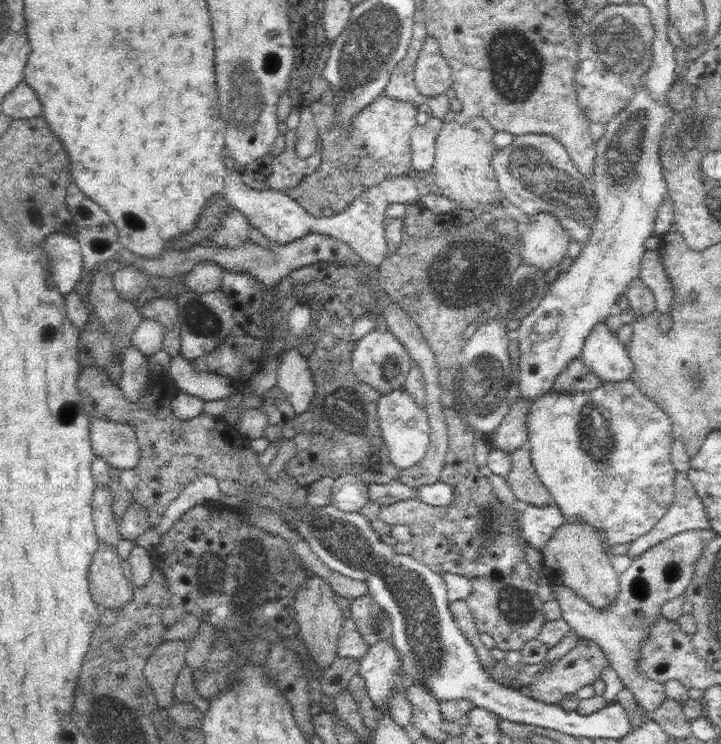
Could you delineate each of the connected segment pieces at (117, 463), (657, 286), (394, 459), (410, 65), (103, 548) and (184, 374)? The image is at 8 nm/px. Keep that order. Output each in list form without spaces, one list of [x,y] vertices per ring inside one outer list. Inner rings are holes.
[[[105,416],[91,418],[89,444],[93,456],[101,458],[109,468],[135,470],[141,458],[137,434],[131,426],[113,422]]]
[[[645,250],[639,270],[641,270],[639,280],[643,280],[653,290],[657,316],[661,316],[661,314],[667,316],[669,310],[671,310],[671,306],[673,306],[673,290],[671,290],[669,276],[663,270],[661,254],[657,250],[653,250],[653,252]]]
[[[401,388],[377,398],[377,428],[381,434],[381,442],[387,448],[387,456],[391,466],[401,470],[415,468],[429,448],[429,420],[423,406],[415,404],[415,400]]]
[[[421,18],[415,20],[413,24],[413,34],[411,34],[411,42],[407,48],[407,54],[401,62],[397,62],[397,66],[391,70],[389,76],[389,84],[385,86],[385,96],[391,100],[401,100],[401,102],[409,102],[413,108],[419,108],[423,104],[427,104],[427,98],[421,96],[415,90],[415,80],[413,80],[413,72],[415,72],[415,62],[417,56],[423,48],[427,34],[425,34],[425,26],[421,22]]]
[[[99,544],[97,552],[93,554],[91,566],[89,566],[89,592],[95,604],[109,608],[109,610],[119,610],[127,606],[133,600],[133,590],[125,582],[123,568],[121,568],[121,558],[117,556],[117,550],[113,544]]]
[[[181,354],[171,356],[171,366],[167,368],[165,376],[171,378],[181,392],[197,396],[205,404],[211,400],[227,398],[235,392],[229,376],[211,374],[211,372],[195,372],[193,360],[185,360]]]

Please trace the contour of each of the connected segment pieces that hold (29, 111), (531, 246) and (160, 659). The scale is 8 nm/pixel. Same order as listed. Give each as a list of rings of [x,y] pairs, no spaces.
[[[19,82],[3,100],[1,100],[1,114],[9,116],[11,120],[17,118],[35,118],[41,114],[41,104],[25,82]]]
[[[551,212],[533,214],[529,220],[531,222],[523,226],[521,232],[521,262],[543,272],[557,268],[557,264],[567,258],[567,248],[571,242],[565,234],[565,228]]]
[[[165,640],[155,648],[155,652],[149,656],[143,676],[147,678],[147,684],[153,690],[153,696],[161,710],[167,710],[173,706],[175,696],[175,680],[179,672],[187,666],[185,664],[187,644],[185,640]]]

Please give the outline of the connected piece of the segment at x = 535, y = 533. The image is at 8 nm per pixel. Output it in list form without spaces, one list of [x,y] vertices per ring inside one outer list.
[[[523,504],[521,508],[519,530],[523,538],[537,550],[541,550],[547,544],[547,540],[555,534],[555,530],[563,524],[565,520],[555,504],[545,506],[545,508]]]

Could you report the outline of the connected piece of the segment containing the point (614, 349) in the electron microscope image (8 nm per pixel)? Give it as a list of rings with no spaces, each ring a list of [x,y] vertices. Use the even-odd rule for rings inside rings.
[[[603,322],[597,324],[597,328],[593,328],[593,332],[585,338],[579,358],[591,372],[601,378],[603,384],[629,380],[633,372],[633,364],[625,344],[621,344],[615,332],[609,332]]]

